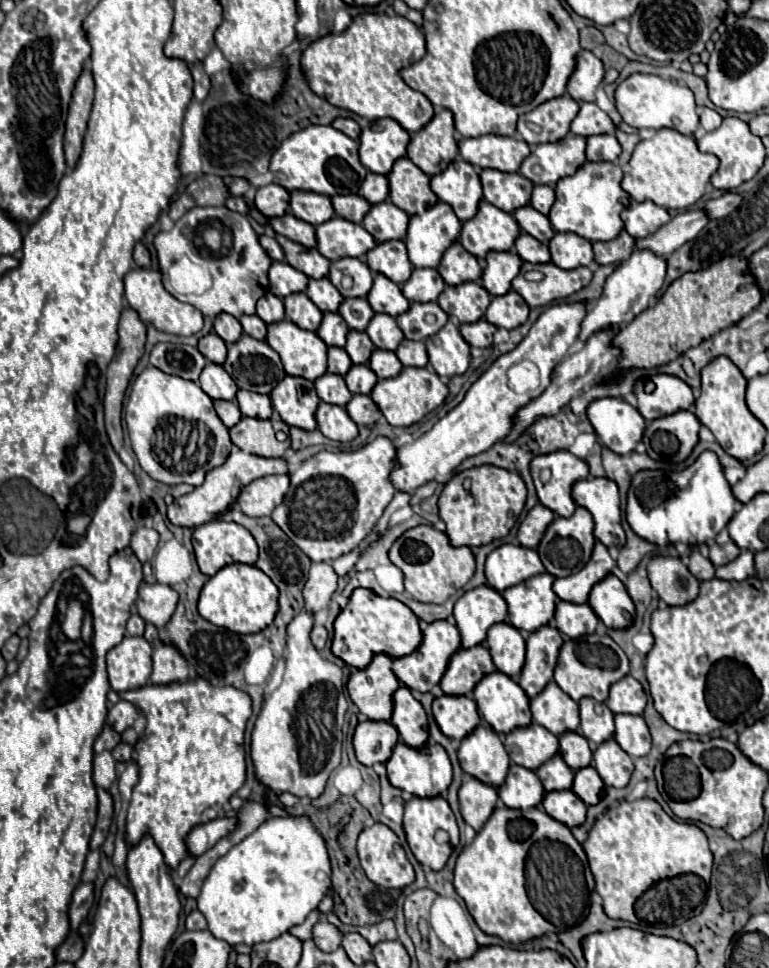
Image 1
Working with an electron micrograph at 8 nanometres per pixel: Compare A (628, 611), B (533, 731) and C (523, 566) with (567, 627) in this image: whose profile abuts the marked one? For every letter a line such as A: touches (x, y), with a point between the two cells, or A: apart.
A: touches (593, 610)
B: apart
C: apart

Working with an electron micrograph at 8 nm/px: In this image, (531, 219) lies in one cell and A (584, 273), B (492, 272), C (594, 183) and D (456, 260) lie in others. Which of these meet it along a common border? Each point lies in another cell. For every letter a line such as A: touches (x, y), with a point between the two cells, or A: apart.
A: apart
B: apart
C: touches (550, 223)
D: apart

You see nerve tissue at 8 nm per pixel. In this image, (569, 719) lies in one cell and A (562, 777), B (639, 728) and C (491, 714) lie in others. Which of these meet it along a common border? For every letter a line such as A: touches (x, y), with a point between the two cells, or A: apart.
A: apart
B: apart
C: touches (531, 711)

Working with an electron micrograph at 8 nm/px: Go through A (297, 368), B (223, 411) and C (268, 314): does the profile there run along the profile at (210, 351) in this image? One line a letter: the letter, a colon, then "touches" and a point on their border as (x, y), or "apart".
A: apart
B: apart
C: apart

